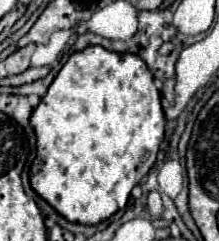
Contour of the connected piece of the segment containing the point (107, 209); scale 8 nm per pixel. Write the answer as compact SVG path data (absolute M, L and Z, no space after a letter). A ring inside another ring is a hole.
M88 46L62 66L30 124L36 132L36 158L30 166L34 192L68 222L100 224L126 206L132 188L154 166L166 118L142 58Z

